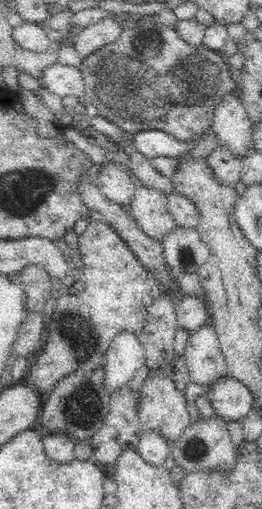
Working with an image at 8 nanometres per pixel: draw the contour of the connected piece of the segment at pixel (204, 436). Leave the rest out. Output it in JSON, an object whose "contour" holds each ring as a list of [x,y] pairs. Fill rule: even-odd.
{"contour":[[[221,417],[200,418],[190,422],[189,427],[170,445],[175,466],[180,466],[186,473],[229,473],[239,461],[239,451],[231,442],[227,421]]]}

